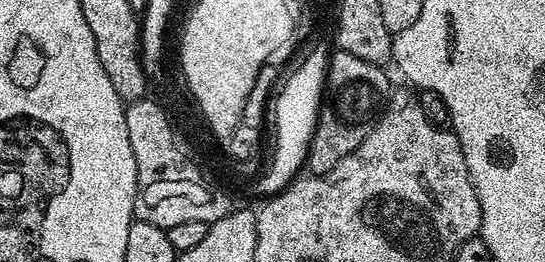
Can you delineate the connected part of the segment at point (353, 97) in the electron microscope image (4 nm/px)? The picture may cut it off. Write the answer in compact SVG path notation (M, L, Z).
M337 51L330 56L324 96L308 153L307 169L312 176L330 173L339 162L347 159L347 155L351 155L351 151L355 151L355 147L359 147L359 143L363 143L363 139L367 139L379 111L389 103L391 84L385 72L382 66L367 63L350 53Z

